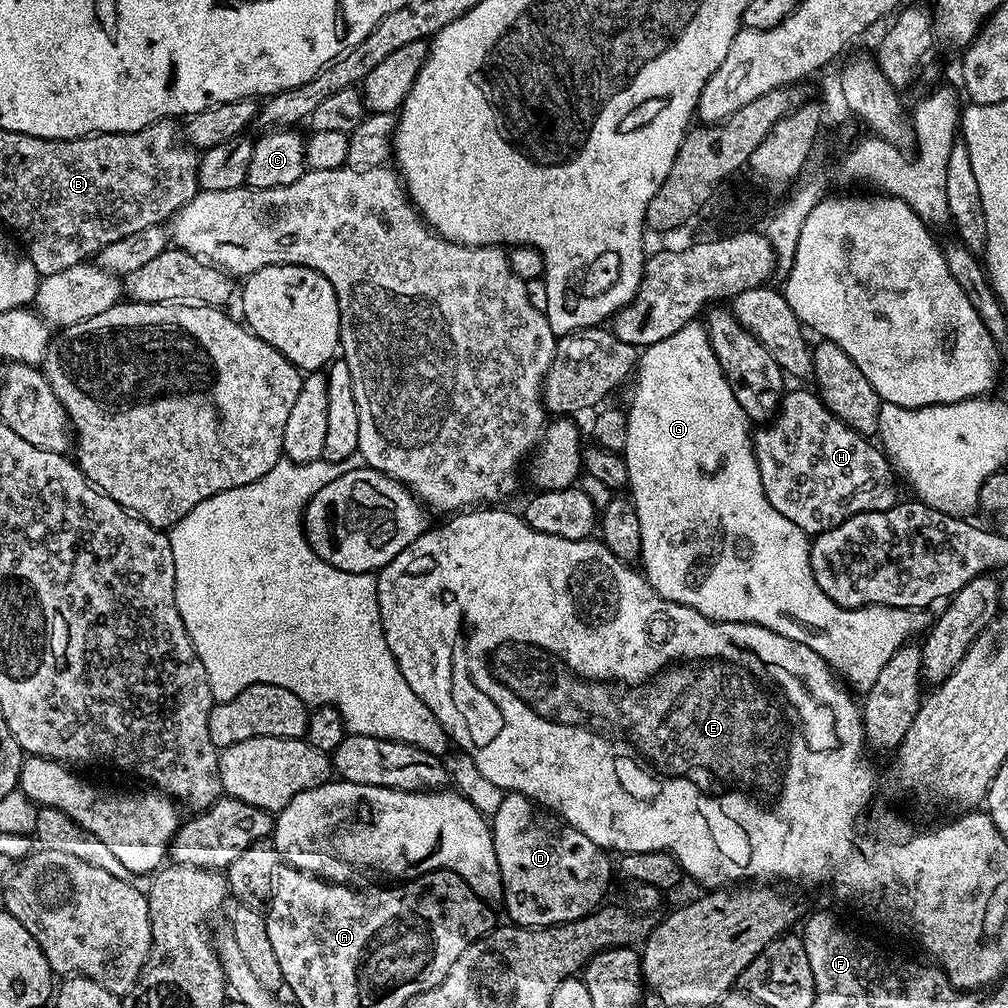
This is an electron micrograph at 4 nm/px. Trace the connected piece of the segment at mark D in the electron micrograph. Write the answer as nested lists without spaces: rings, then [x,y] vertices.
[[[510,792],[505,795],[504,801],[498,808],[497,812],[490,816],[490,827],[492,829],[492,841],[494,842],[494,850],[498,858],[498,866],[502,874],[502,886],[504,887],[504,903],[503,911],[508,911],[508,916],[513,925],[522,928],[546,928],[557,924],[567,924],[569,920],[580,920],[589,912],[593,911],[601,903],[600,900],[604,896],[604,891],[608,888],[608,883],[612,880],[612,872],[614,876],[614,864],[608,861],[609,853],[605,849],[600,848],[592,841],[590,836],[582,834],[574,826],[565,824],[563,820],[552,815],[551,812],[540,807],[539,804],[532,803],[522,794]]]

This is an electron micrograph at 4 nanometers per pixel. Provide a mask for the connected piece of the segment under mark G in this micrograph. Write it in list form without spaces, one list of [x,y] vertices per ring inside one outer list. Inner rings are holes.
[[[693,322],[682,326],[678,334],[670,334],[670,338],[662,338],[662,342],[654,342],[647,345],[638,356],[638,375],[636,380],[636,393],[632,396],[632,408],[628,412],[628,429],[626,430],[626,446],[622,453],[628,471],[628,488],[634,506],[638,510],[638,526],[642,534],[642,550],[639,563],[642,565],[644,577],[650,582],[650,586],[656,588],[656,592],[663,600],[678,602],[690,606],[711,620],[718,622],[738,622],[739,624],[757,624],[771,632],[782,634],[794,642],[802,642],[802,646],[810,646],[814,654],[818,654],[828,663],[833,673],[845,676],[850,683],[856,684],[857,693],[863,694],[870,690],[874,678],[890,658],[902,647],[913,639],[915,632],[923,633],[929,627],[930,616],[924,610],[911,608],[891,608],[888,605],[870,605],[868,607],[846,609],[836,605],[826,594],[822,592],[811,572],[810,536],[803,532],[790,518],[782,518],[774,506],[766,498],[762,490],[762,482],[758,474],[758,462],[752,452],[753,433],[748,432],[750,421],[748,415],[738,406],[734,398],[734,390],[730,390],[730,382],[726,382],[726,374],[722,374],[722,366],[718,366],[718,358],[710,346],[708,330],[703,323]]]

